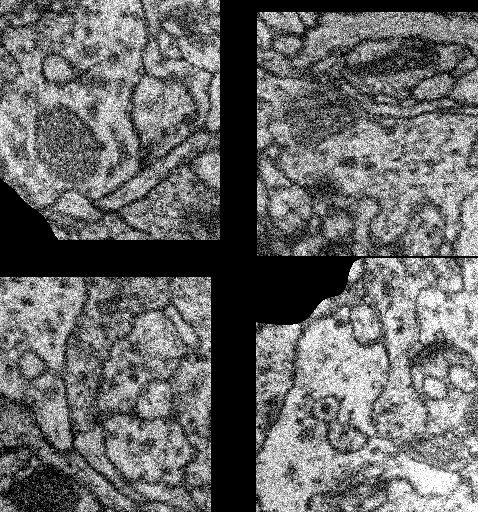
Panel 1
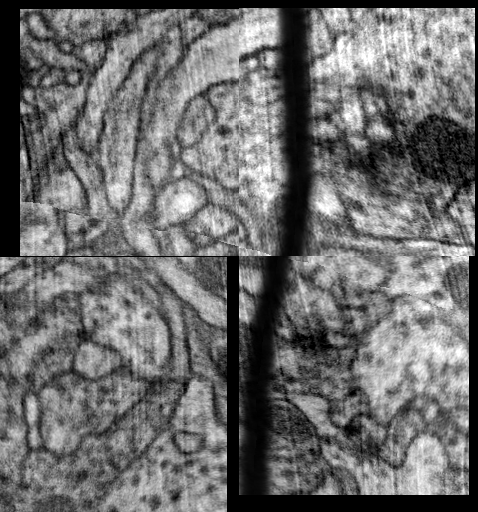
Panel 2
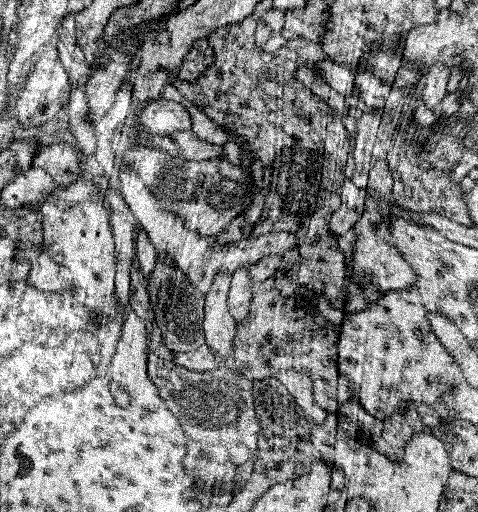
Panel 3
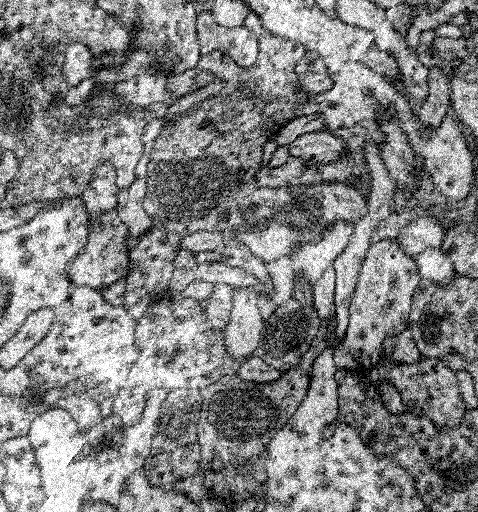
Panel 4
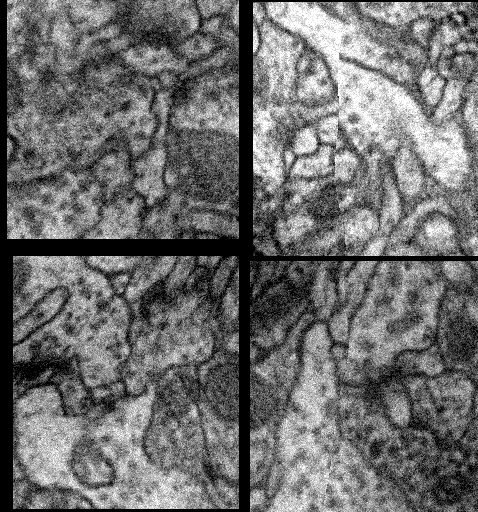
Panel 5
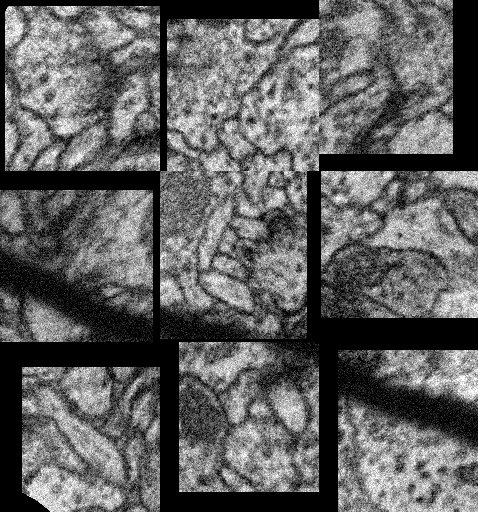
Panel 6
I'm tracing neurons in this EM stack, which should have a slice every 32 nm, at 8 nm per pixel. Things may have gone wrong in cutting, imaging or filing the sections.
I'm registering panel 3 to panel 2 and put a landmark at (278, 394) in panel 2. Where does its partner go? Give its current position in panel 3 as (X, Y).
(266, 371)

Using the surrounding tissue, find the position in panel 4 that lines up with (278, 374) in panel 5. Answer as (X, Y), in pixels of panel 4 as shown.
(285, 395)

